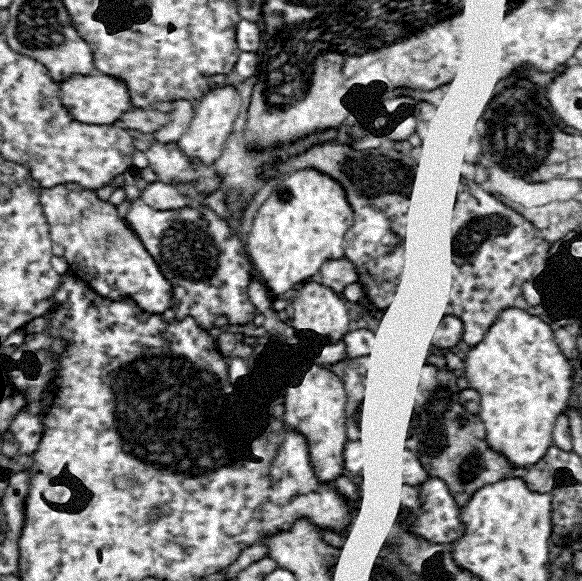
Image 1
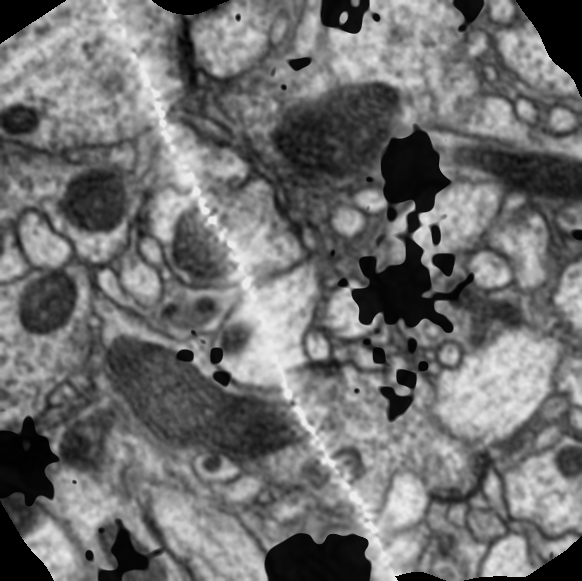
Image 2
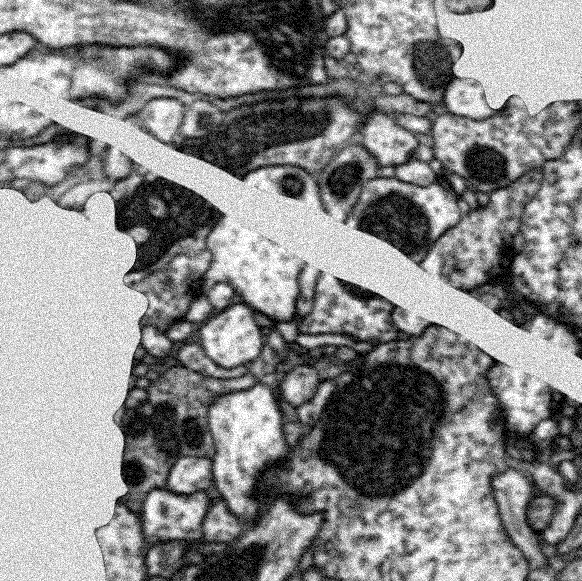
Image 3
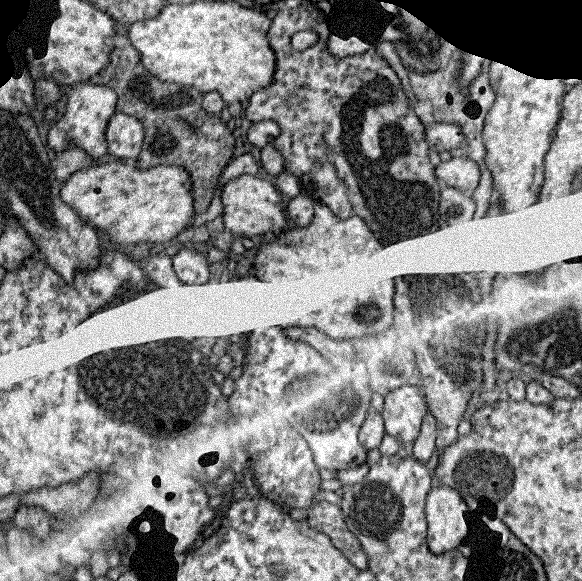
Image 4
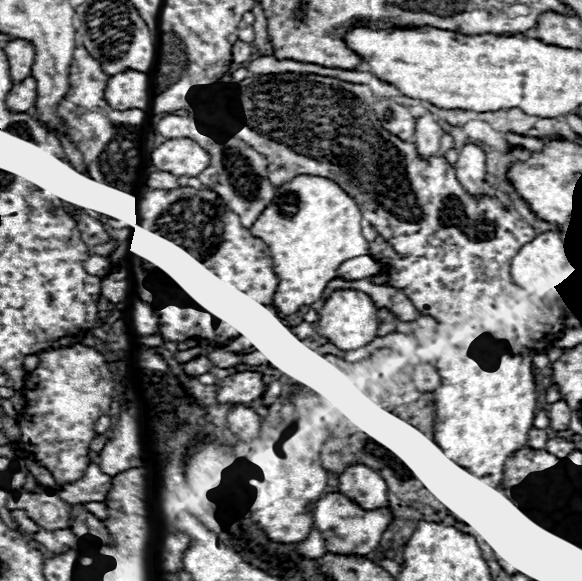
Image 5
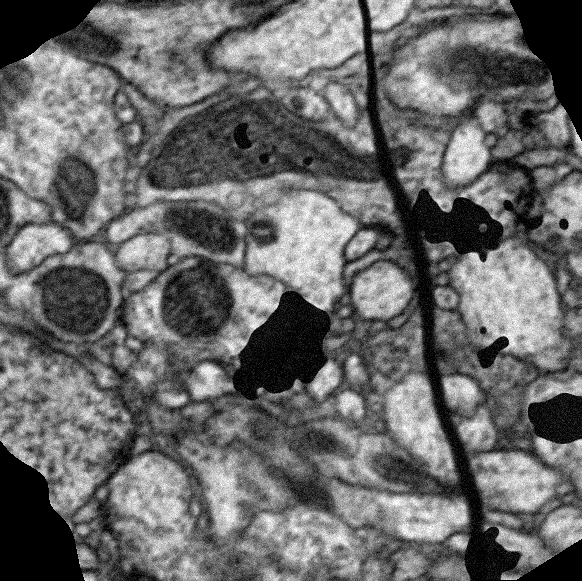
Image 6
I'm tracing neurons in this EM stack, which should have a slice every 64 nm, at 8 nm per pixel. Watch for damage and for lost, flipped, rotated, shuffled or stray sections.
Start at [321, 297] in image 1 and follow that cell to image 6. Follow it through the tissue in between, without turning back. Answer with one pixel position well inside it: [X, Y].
[380, 292]

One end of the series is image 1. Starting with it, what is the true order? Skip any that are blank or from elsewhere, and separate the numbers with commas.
1, 3, 4, 2, 5, 6

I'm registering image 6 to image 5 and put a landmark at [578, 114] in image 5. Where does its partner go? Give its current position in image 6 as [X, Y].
[425, 4]

